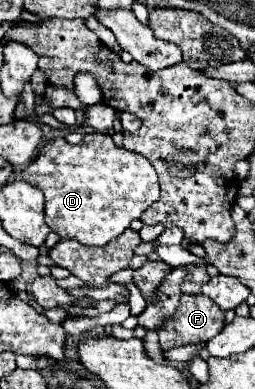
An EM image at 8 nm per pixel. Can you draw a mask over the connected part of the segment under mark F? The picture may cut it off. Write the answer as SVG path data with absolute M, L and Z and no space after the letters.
M182 295L176 313L158 329L160 347L172 349L180 345L208 343L224 329L224 311L206 295Z

